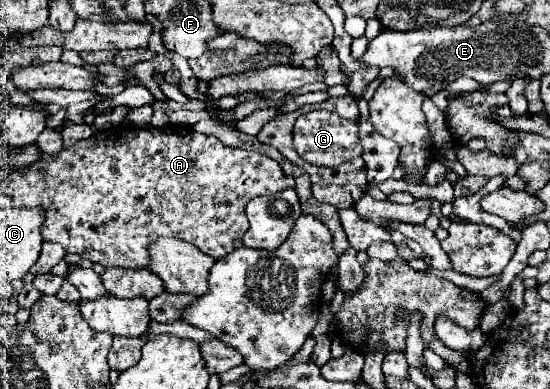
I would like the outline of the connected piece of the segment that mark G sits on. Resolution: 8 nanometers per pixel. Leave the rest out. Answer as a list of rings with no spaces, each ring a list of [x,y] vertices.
[[[309,111],[307,115],[301,115],[295,121],[293,145],[307,163],[317,167],[337,167],[341,161],[350,161],[363,152],[357,141],[357,123],[347,121],[331,111]]]

